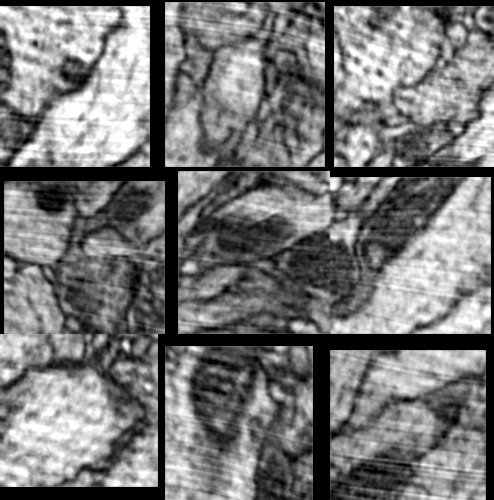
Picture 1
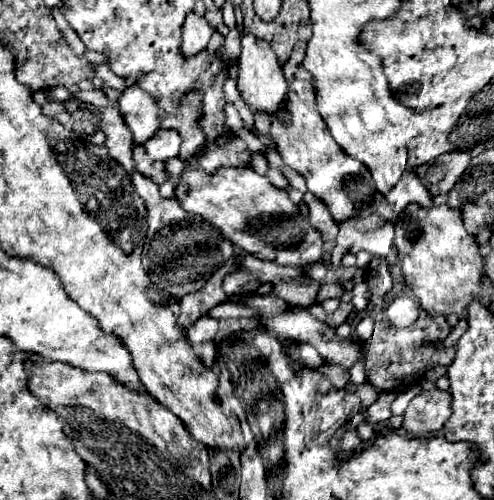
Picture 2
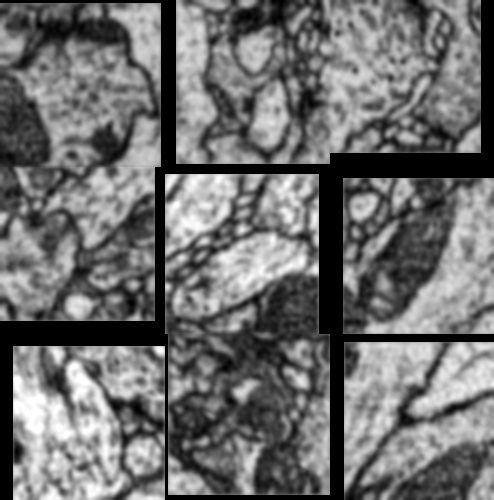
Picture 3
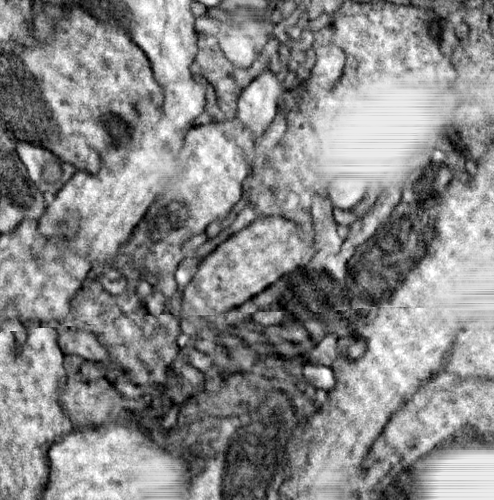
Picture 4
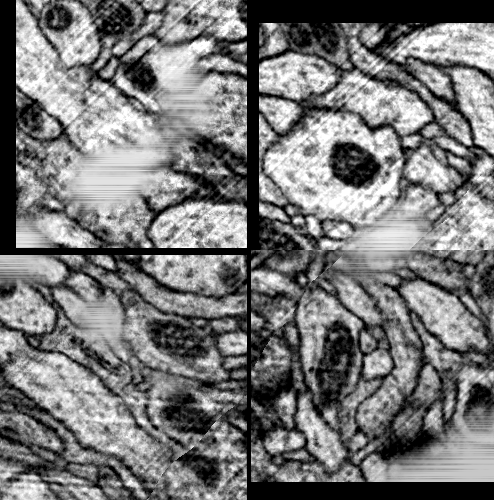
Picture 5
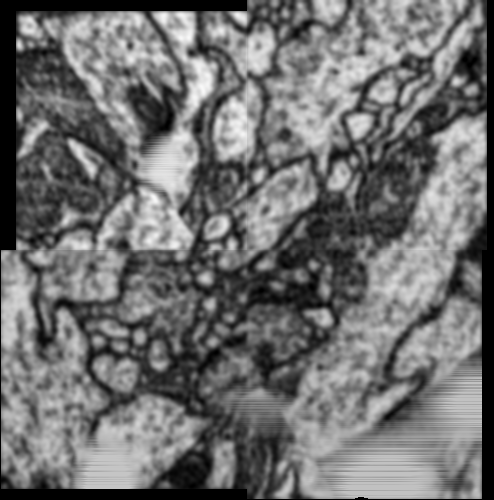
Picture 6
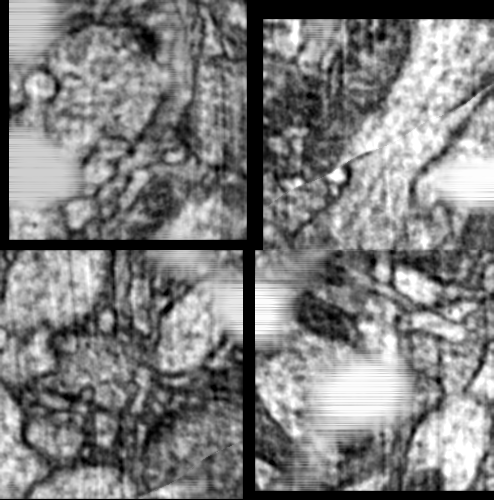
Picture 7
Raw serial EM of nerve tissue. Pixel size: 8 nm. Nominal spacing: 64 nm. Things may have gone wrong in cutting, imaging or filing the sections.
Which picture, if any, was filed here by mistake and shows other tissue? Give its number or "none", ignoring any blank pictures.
5

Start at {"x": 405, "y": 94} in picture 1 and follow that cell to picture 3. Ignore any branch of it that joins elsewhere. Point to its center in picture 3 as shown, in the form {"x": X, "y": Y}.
{"x": 470, "y": 75}

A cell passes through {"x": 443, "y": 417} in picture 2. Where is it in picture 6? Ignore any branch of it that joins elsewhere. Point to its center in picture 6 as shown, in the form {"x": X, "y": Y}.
{"x": 121, "y": 375}

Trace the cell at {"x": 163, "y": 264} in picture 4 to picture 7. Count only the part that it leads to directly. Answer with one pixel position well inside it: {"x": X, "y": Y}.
{"x": 141, "y": 292}

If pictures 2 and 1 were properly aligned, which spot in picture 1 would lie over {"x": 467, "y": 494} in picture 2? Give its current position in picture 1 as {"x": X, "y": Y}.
{"x": 15, "y": 430}

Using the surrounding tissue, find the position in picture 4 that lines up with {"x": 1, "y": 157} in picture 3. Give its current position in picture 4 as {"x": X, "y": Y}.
{"x": 6, "y": 132}

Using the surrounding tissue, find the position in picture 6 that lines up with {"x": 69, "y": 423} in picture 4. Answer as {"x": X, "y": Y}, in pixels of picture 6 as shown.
{"x": 106, "y": 402}

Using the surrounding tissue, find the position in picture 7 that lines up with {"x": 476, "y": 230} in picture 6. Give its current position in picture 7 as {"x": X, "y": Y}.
{"x": 462, "y": 93}

